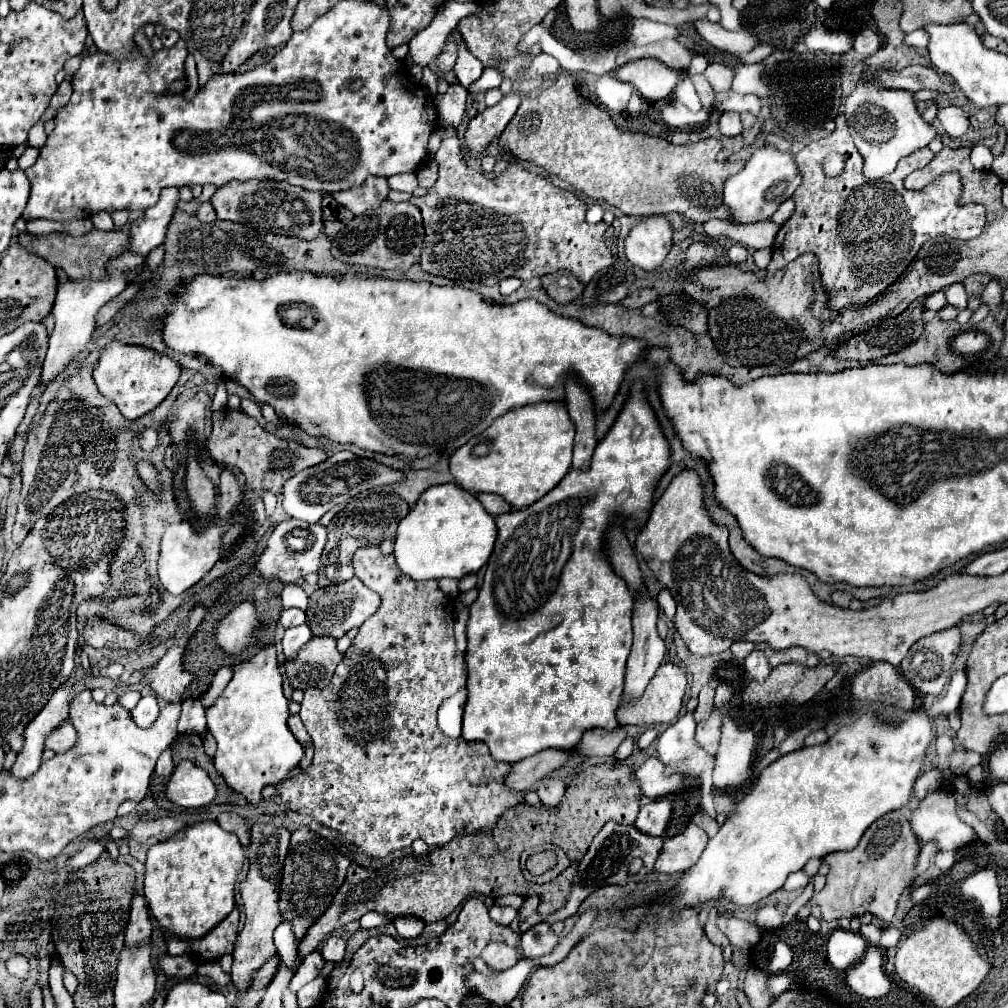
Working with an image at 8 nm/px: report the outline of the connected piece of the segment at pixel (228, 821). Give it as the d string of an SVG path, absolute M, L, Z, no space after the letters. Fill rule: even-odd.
M225 812L225 814L219 814L219 816L217 816L217 824L219 824L223 830L235 832L243 848L249 846L249 838L251 838L251 834L249 834L249 824L247 824L243 818Z

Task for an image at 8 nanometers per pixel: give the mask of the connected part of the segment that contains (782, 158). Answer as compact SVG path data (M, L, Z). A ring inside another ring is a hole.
M763 146L749 158L747 166L739 174L727 178L723 186L723 204L729 210L731 222L755 224L761 220L769 220L773 212L777 212L781 202L793 196L799 184L801 172L793 164L793 156L789 152L779 152L773 146Z

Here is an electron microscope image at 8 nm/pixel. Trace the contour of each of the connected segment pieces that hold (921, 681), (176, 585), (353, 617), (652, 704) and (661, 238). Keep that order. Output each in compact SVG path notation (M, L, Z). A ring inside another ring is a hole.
M947 628L945 632L937 632L933 636L925 636L921 638L917 644L913 644L913 648L909 650L909 654L905 656L905 660L901 662L901 672L903 676L907 678L907 682L921 690L923 694L931 694L931 696L939 696L947 682L951 680L953 676L953 658L959 650L959 644L961 644L961 634L959 634L959 628Z
M187 522L171 524L161 536L161 552L159 552L159 580L163 588L171 594L183 594L193 584L197 584L219 560L221 554L221 538L227 526L209 526L205 532L195 532Z
M353 578L343 584L319 588L309 596L309 608L307 608L307 626L311 628L313 636L331 636L331 638L341 638L345 636L351 628L359 628L369 616L377 612L381 606L381 598L377 592L369 590L359 578Z
M673 662L661 664L657 674L651 678L643 698L639 698L633 704L627 706L619 706L617 710L617 720L621 726L625 724L637 724L637 726L653 726L653 724L671 724L677 716L679 710L683 706L683 696L685 696L685 688L687 688L687 674Z
M665 216L641 218L625 236L627 260L643 270L657 268L671 250L673 226Z

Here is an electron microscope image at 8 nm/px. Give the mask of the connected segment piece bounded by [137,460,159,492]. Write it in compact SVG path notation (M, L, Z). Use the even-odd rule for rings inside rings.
M145 460L137 462L137 472L139 472L139 476L147 482L149 488L153 488L155 492L159 492L159 486L157 486L157 472L155 472L155 468L153 468L149 462L145 462Z

